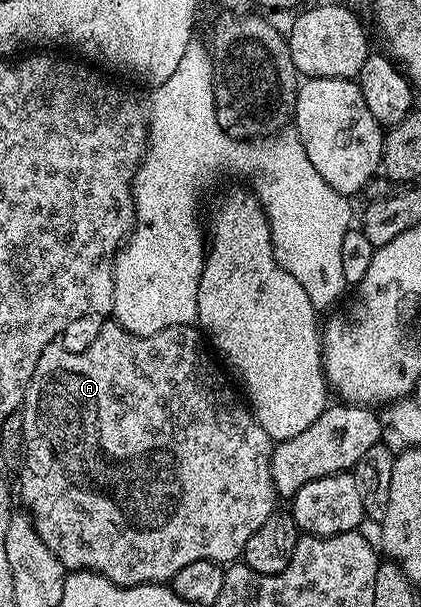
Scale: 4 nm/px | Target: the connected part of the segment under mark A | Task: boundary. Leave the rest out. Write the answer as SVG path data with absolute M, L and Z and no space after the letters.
M114 319L104 320L100 325L103 326L100 327L99 334L80 353L62 349L59 343L45 347L41 359L37 359L33 379L21 406L25 439L23 467L18 474L19 493L27 504L25 509L35 530L41 535L41 539L45 539L45 547L49 547L49 551L53 551L53 555L61 559L64 569L87 569L90 573L100 573L105 579L121 586L170 582L171 577L181 571L181 567L197 563L197 559L220 563L238 562L253 531L257 531L257 527L261 527L261 523L265 523L265 519L269 519L269 515L277 509L277 494L271 470L273 442L270 435L255 422L254 413L245 404L236 386L231 386L223 378L224 370L209 352L200 330L194 324L165 327L165 331L157 331L151 337L133 335Z

